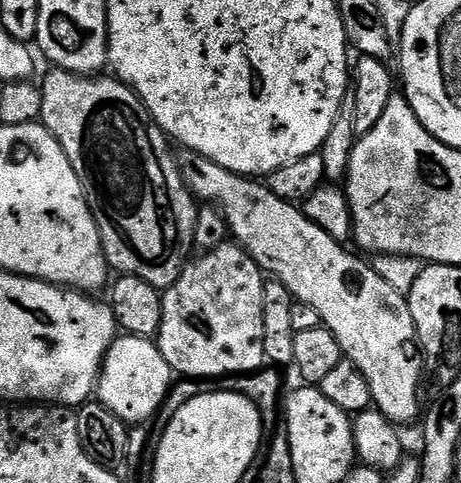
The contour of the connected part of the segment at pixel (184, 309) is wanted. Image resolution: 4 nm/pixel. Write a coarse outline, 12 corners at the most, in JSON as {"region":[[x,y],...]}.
{"region":[[236,242],[162,292],[182,378],[259,371],[262,269]]}

